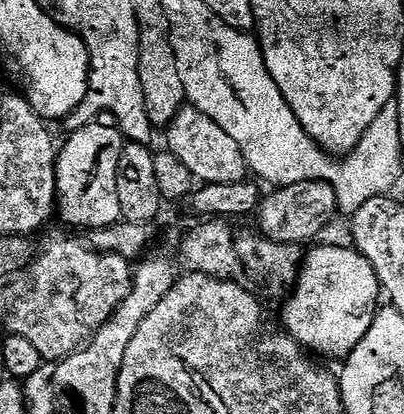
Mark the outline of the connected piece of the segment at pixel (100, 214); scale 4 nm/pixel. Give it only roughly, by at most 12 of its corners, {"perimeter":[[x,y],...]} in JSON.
{"perimeter":[[91,121],[54,164],[56,211],[74,227],[122,219],[124,136]]}

